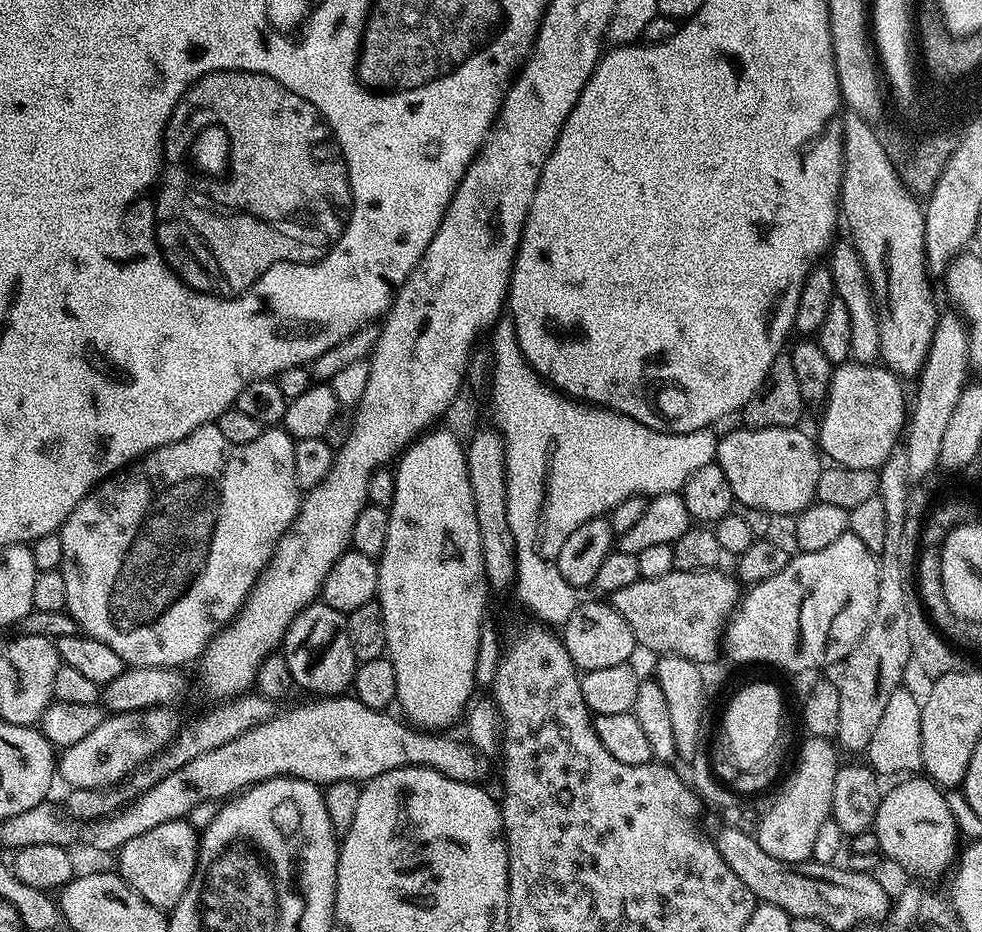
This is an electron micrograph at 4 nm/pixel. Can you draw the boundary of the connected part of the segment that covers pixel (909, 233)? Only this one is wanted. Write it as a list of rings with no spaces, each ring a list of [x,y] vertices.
[[[853,114],[853,116],[845,115],[842,120],[842,127],[844,129],[844,176],[840,179],[840,202],[842,205],[842,212],[843,215],[844,212],[848,215],[848,226],[852,230],[852,233],[850,233],[850,239],[852,243],[856,245],[856,253],[860,256],[860,261],[862,261],[865,267],[868,268],[872,268],[872,266],[876,265],[880,266],[881,269],[877,276],[874,276],[874,280],[877,285],[879,285],[878,283],[884,284],[884,290],[882,290],[883,308],[879,313],[880,328],[878,330],[878,338],[880,339],[880,347],[878,356],[882,361],[883,367],[889,368],[893,375],[899,378],[906,378],[906,376],[915,377],[924,367],[925,360],[928,356],[928,348],[931,346],[932,334],[938,321],[936,300],[932,297],[932,286],[928,282],[928,279],[930,279],[928,261],[925,260],[924,254],[925,213],[922,211],[921,201],[917,199],[915,195],[910,194],[907,185],[905,185],[901,180],[895,165],[892,164],[892,160],[888,157],[886,150],[883,149],[883,144],[879,141],[879,138],[876,135],[876,130],[868,125],[868,121],[859,114]]]

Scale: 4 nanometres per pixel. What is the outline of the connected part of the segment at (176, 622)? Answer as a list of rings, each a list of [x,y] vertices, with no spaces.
[[[215,422],[198,426],[198,430],[186,434],[186,438],[155,448],[131,466],[100,481],[66,517],[64,527],[58,532],[62,544],[62,558],[58,570],[64,576],[64,607],[67,615],[71,623],[73,620],[80,627],[77,629],[83,635],[104,642],[114,654],[124,659],[125,665],[133,668],[175,669],[187,660],[195,661],[218,631],[216,611],[220,608],[221,621],[228,622],[243,608],[248,591],[256,585],[260,573],[268,565],[273,541],[292,525],[301,503],[302,492],[294,474],[294,441],[283,427],[272,426],[261,431],[260,436],[254,438],[254,442],[231,444],[226,442],[226,438],[222,438],[222,430],[218,430]]]

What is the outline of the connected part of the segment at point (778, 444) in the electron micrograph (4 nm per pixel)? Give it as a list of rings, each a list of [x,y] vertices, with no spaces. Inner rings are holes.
[[[799,427],[773,428],[771,430],[748,430],[743,432],[736,428],[733,432],[721,435],[716,441],[715,463],[720,465],[722,474],[726,474],[726,482],[730,482],[733,501],[744,508],[756,508],[760,512],[767,512],[773,517],[800,514],[817,499],[816,486],[822,469],[821,453],[818,444],[806,433],[800,432]]]

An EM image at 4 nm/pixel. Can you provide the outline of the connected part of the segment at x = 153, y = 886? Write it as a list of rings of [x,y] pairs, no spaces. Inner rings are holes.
[[[185,819],[171,820],[162,826],[154,826],[154,830],[146,830],[146,834],[138,834],[138,838],[130,838],[124,847],[119,849],[119,875],[150,906],[171,910],[186,894],[196,872],[198,859],[198,832]]]

